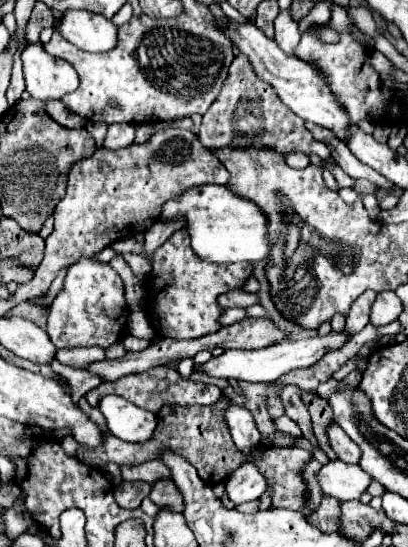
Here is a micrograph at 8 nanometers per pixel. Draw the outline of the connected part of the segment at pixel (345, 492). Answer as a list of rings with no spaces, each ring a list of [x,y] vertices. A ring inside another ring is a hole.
[[[339,459],[329,461],[319,471],[317,479],[325,495],[331,495],[339,501],[359,499],[373,481],[373,477],[369,477],[369,473],[365,473],[359,465],[347,465]]]

